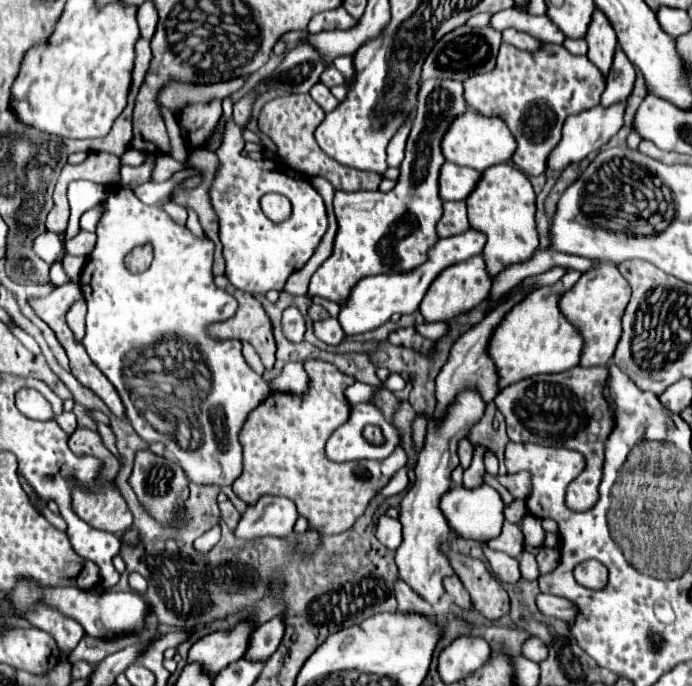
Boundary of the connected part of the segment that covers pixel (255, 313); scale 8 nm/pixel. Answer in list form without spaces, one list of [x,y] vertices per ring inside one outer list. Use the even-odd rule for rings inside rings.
[[[240,293],[238,295],[238,313],[220,323],[220,327],[210,327],[210,333],[216,339],[238,339],[248,341],[256,353],[260,355],[266,369],[274,367],[274,353],[276,353],[276,341],[272,335],[272,321],[262,309],[262,303],[256,301],[252,295]]]

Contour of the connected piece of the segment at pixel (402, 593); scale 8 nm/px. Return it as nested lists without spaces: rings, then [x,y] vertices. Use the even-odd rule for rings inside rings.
[[[402,579],[394,581],[394,595],[398,599],[398,611],[400,613],[432,615],[432,607],[418,593],[414,593]]]

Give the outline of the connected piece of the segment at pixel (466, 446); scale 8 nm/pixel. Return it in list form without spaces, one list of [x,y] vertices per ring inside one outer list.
[[[462,439],[460,441],[460,447],[458,447],[458,455],[460,455],[460,465],[464,469],[468,469],[470,461],[472,461],[472,453],[474,453],[474,447],[470,445],[470,441],[468,439]]]

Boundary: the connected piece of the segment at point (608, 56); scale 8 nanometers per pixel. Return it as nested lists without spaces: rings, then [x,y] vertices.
[[[602,11],[594,13],[594,19],[586,35],[586,43],[588,43],[588,59],[602,71],[604,77],[608,77],[616,49],[616,33]]]

